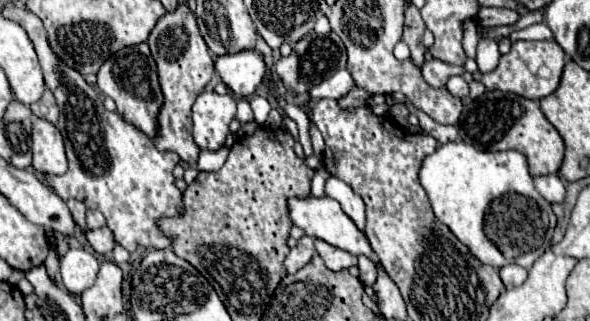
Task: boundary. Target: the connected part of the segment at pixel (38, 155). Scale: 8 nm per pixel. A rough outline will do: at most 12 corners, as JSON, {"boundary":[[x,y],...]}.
{"boundary":[[34,118],[32,166],[42,174],[68,168],[60,130]]}

